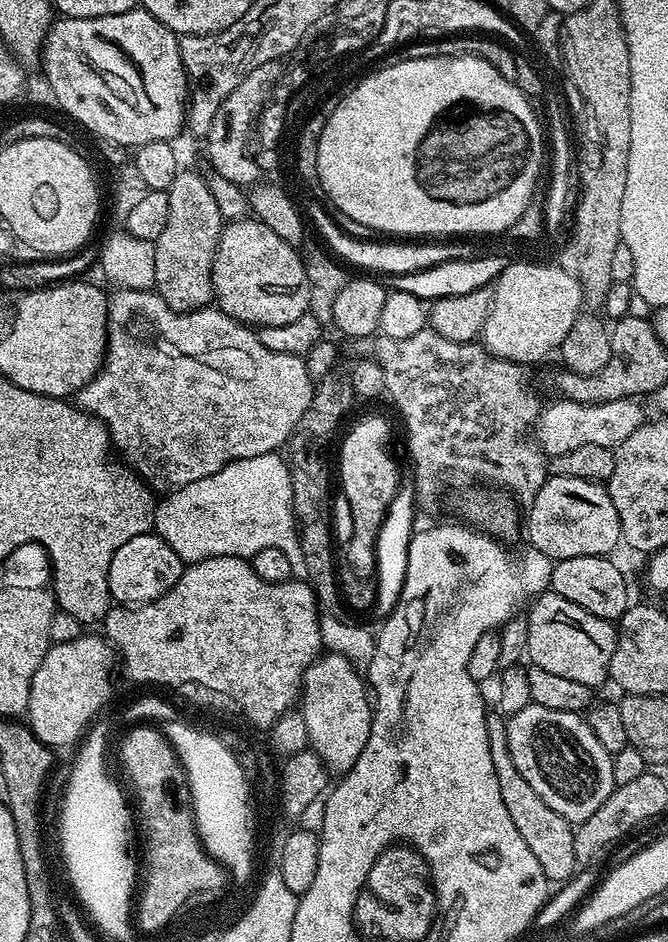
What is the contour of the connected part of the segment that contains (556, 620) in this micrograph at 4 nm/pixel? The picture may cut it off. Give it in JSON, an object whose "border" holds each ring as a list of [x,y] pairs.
{"border":[[[551,590],[539,593],[531,604],[532,609],[526,612],[529,626],[527,659],[532,659],[535,667],[550,670],[550,674],[582,682],[593,690],[599,689],[599,684],[604,679],[607,681],[612,671],[617,625],[590,614],[590,610],[582,610],[582,606],[574,606],[574,602]]]}

